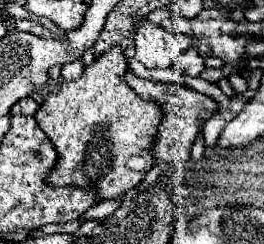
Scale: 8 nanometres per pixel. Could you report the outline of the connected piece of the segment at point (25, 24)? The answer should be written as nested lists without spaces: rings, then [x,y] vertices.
[[[16,19],[16,29],[18,31],[26,31],[26,33],[32,33],[32,35],[42,35],[44,33],[44,27],[36,21],[28,21],[28,19]]]

